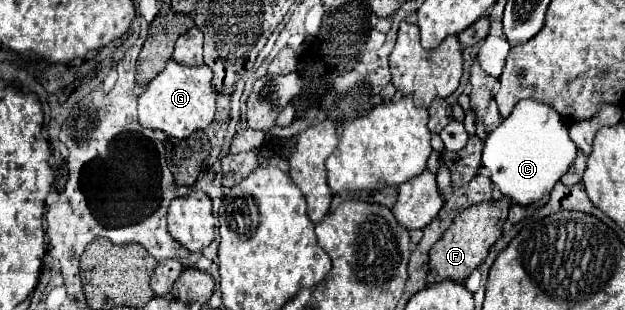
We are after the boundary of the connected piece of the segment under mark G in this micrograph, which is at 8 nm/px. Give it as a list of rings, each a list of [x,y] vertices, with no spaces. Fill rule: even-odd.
[[[173,60],[139,96],[139,122],[145,128],[161,130],[173,138],[187,138],[195,130],[205,130],[215,116],[215,90],[211,88],[211,70],[207,66],[183,66]]]

